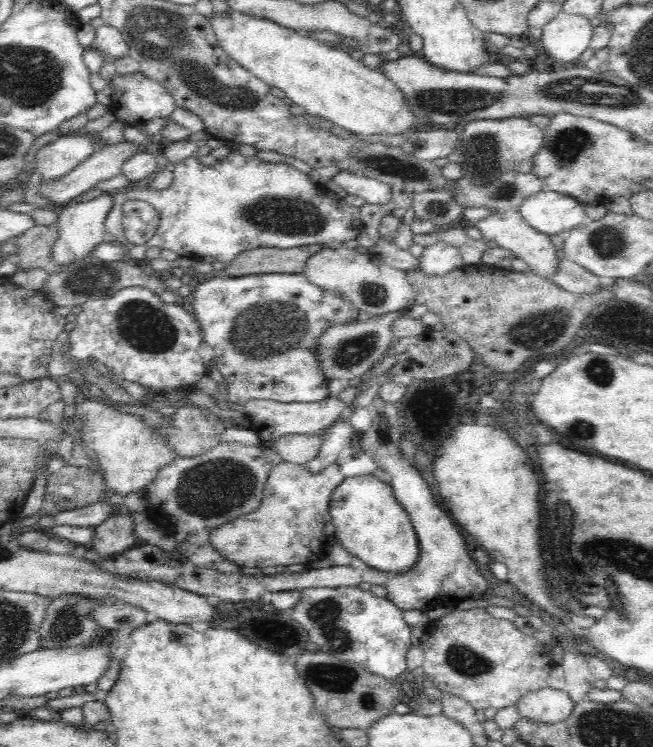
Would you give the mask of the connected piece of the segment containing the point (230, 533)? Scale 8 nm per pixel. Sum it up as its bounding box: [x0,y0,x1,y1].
[209,462,344,568]

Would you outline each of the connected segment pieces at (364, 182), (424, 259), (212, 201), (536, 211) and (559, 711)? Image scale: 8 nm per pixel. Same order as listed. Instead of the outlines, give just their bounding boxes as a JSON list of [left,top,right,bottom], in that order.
[[330,171,392,206],[416,242,463,277],[105,150,364,266],[518,191,587,236],[516,687,575,725]]

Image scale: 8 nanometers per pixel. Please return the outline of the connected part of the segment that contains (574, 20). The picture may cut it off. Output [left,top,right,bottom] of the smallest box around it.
[540,11,594,64]

